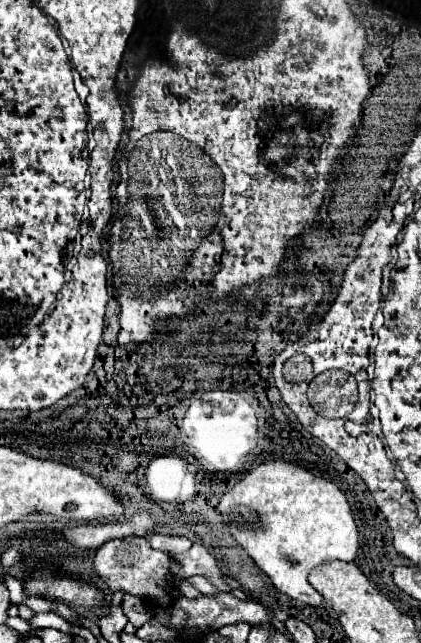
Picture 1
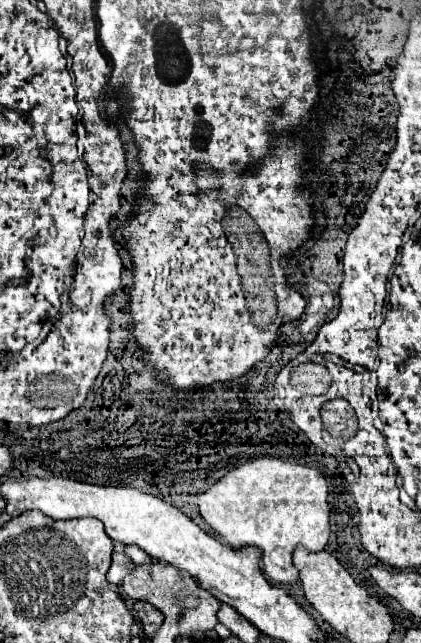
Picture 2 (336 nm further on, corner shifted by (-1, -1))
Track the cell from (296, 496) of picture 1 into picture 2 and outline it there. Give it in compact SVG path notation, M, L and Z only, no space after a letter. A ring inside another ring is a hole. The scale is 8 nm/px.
M256 458L230 470L198 496L198 510L204 522L230 546L260 548L262 572L276 584L298 580L298 570L292 564L292 552L298 544L310 552L320 552L330 536L328 484L324 476L314 468L280 458Z

